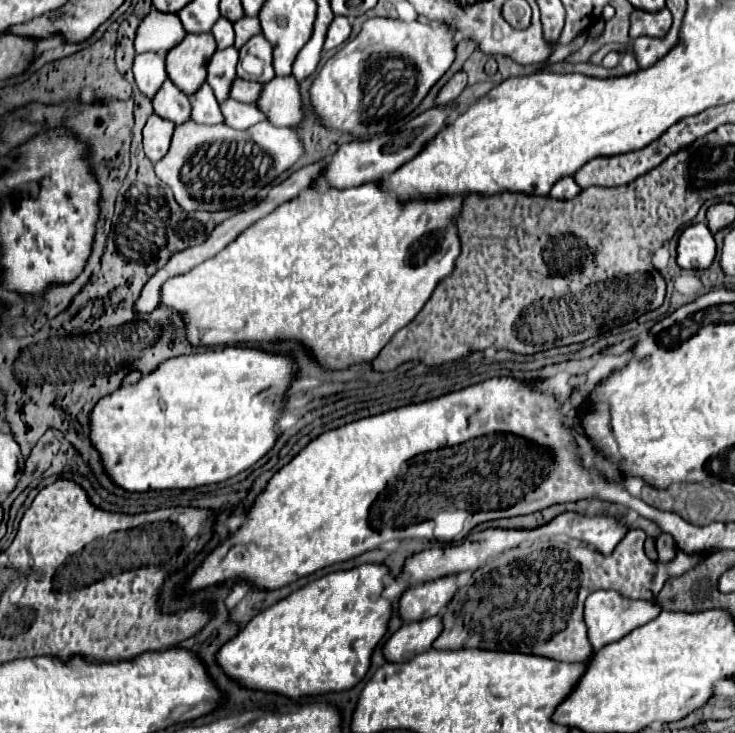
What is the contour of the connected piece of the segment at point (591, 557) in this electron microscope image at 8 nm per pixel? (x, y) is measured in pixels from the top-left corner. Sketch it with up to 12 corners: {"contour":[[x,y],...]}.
{"contour":[[566,537],[488,559],[440,611],[434,649],[590,657],[584,601],[654,601],[702,555],[652,563]]}

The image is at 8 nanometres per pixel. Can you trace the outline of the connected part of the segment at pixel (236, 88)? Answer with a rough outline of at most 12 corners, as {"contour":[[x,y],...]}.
{"contour":[[236,79],[232,95],[236,101],[254,103],[262,83]]}

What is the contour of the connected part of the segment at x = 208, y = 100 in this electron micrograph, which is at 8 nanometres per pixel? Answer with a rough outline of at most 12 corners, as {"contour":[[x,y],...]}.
{"contour":[[204,83],[192,93],[192,119],[200,125],[222,123],[218,101]]}

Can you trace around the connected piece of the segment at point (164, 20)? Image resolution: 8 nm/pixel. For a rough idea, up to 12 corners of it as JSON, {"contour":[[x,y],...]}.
{"contour":[[152,9],[136,53],[168,53],[186,35],[176,13]]}

